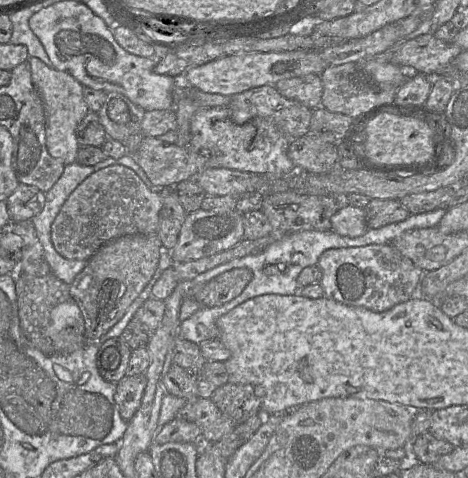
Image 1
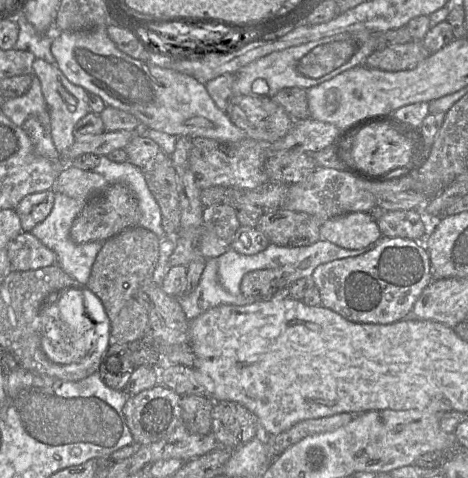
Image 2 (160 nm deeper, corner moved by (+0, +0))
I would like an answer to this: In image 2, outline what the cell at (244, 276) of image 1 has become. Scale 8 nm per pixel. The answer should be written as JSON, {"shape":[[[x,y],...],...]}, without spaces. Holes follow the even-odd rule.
{"shape":[[[282,268],[255,270],[245,274],[241,280],[240,292],[245,297],[270,300],[286,292],[286,273]]]}

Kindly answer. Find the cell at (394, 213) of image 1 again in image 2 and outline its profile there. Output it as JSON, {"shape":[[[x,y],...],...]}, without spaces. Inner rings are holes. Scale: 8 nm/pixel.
{"shape":[[[418,210],[386,211],[377,224],[383,237],[419,240],[425,233],[422,213]]]}

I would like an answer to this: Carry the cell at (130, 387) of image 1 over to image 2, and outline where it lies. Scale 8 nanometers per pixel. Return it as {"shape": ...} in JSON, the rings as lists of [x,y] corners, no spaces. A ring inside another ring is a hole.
{"shape":[[[162,384],[129,396],[123,413],[134,442],[139,445],[157,442],[182,423],[180,398]]]}

